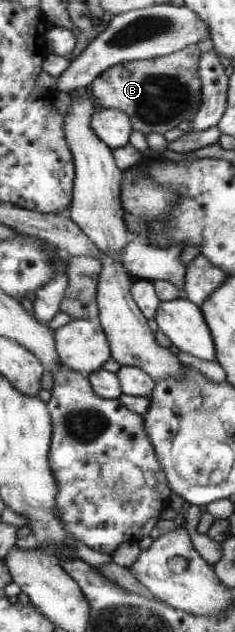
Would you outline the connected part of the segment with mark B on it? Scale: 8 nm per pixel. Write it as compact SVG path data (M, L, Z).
M189 45L170 55L126 61L103 71L89 86L95 102L106 109L119 109L129 115L133 131L146 135L177 128L182 121L192 121L201 109L203 83L199 73L201 48Z

